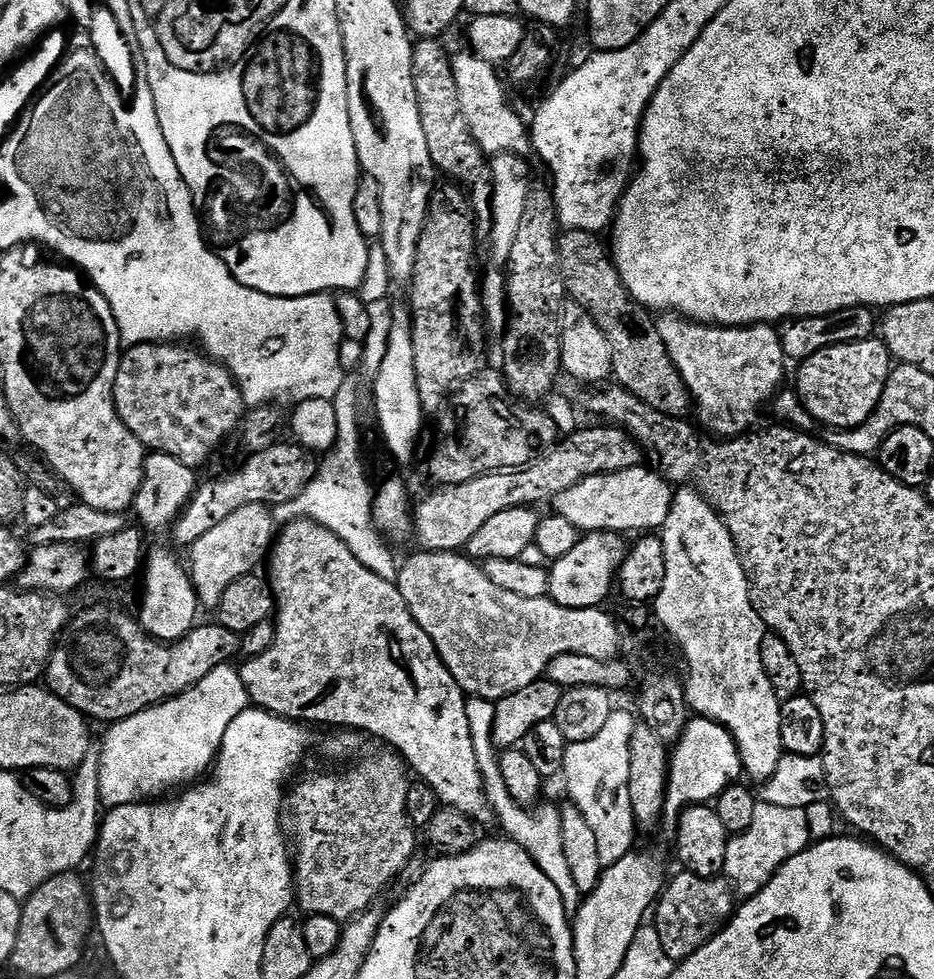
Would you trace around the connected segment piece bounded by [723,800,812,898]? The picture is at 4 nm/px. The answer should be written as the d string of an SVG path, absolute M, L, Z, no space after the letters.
M757 801L753 824L746 832L737 833L728 841L723 875L739 897L756 896L786 861L809 847L811 840L804 808Z

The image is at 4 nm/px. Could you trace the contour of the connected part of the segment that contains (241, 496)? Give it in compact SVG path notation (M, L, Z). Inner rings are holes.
M281 442L264 452L255 452L249 455L245 464L237 466L233 472L220 476L217 480L201 483L198 491L188 502L187 507L179 515L174 524L176 540L184 546L191 546L203 538L206 533L218 526L227 516L242 510L242 506L266 504L269 506L280 505L298 498L307 488L307 484L316 476L317 461L309 449L299 443Z

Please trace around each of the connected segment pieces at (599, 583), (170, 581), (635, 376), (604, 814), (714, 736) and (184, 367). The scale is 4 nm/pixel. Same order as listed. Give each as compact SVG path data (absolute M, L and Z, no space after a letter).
M589 532L566 554L566 558L555 561L548 573L548 596L555 604L561 604L567 608L594 608L603 605L608 591L613 591L614 581L617 579L621 564L626 555L625 537L614 532Z
M158 548L147 553L143 576L145 588L138 613L141 628L153 639L163 643L173 644L185 639L197 625L196 616L200 614L196 588L189 571L185 567L181 568L172 551Z
M582 230L565 231L559 237L558 258L564 291L575 303L585 308L590 318L598 322L602 334L606 334L606 342L610 342L615 383L627 392L633 392L639 400L662 414L687 417L687 412L693 411L694 401L658 334L653 313L643 308L630 294L630 290L626 290L616 263L612 260L611 251L605 241L603 244L600 239L597 233Z
M613 710L606 726L594 738L569 744L562 773L562 780L568 783L567 799L582 810L582 818L594 829L598 855L605 866L629 855L638 837L634 810L630 806L630 738L638 720L631 714Z
M689 719L680 741L670 752L664 820L676 822L685 808L711 805L716 797L741 779L743 772L744 763L740 760L738 746L724 727L712 720Z
M157 342L155 344L134 344L123 353L120 365L118 366L118 378L114 382L112 391L112 400L116 404L116 413L119 414L120 420L138 437L144 444L145 449L155 452L164 452L166 455L172 455L174 458L182 461L186 466L192 469L199 469L199 464L204 464L220 447L224 444L224 439L232 431L241 427L242 421L246 416L246 405L244 403L244 393L241 392L239 384L235 377L222 364L216 363L211 356L195 347L183 348L185 345L180 342Z

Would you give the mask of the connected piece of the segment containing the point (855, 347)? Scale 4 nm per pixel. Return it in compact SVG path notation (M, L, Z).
M880 338L824 348L799 365L804 408L817 425L829 424L832 430L858 428L876 412L893 367L894 358Z

